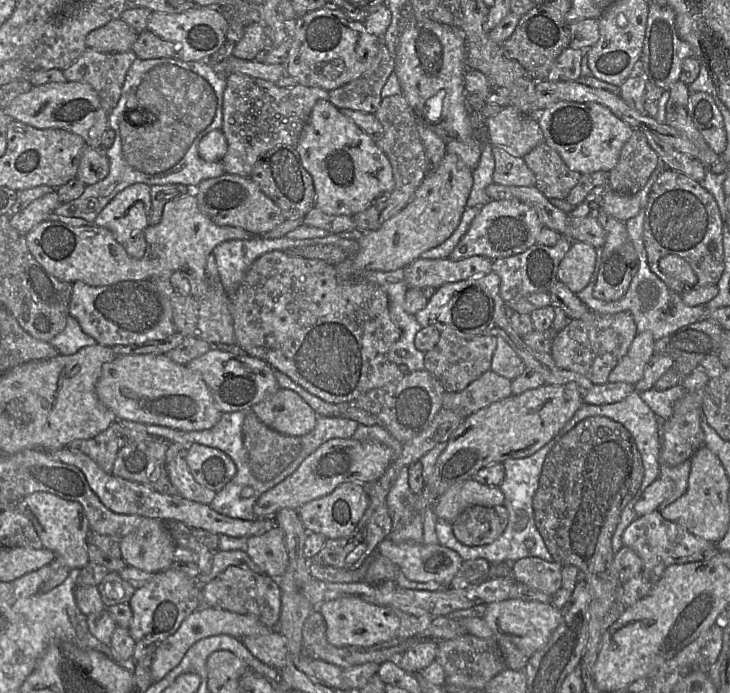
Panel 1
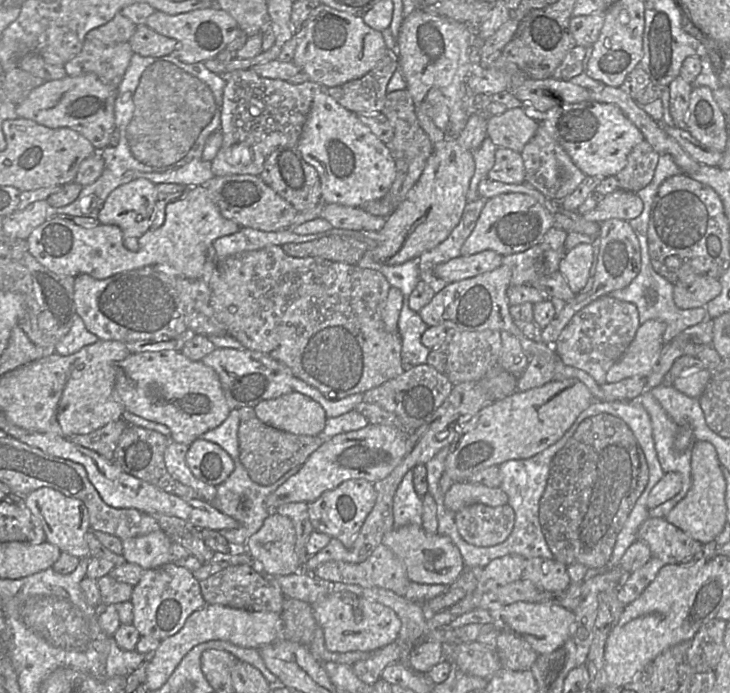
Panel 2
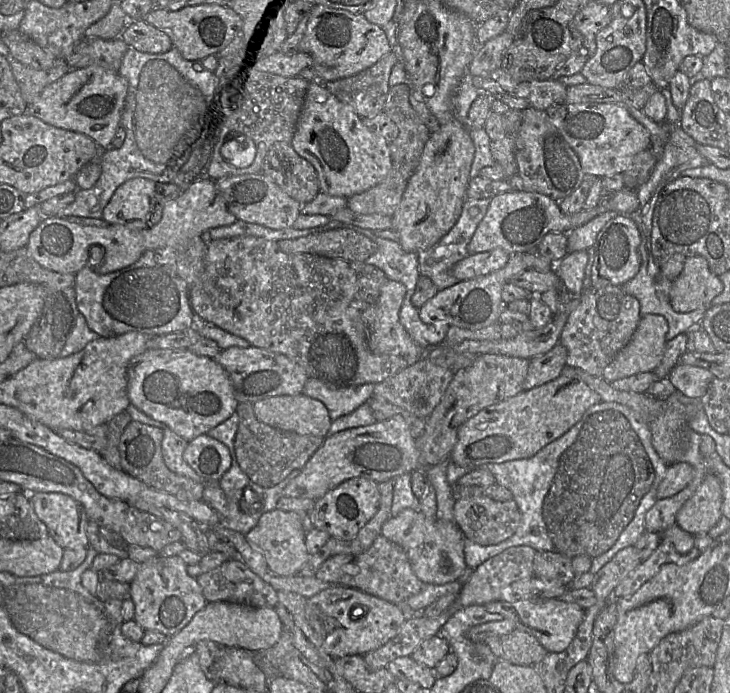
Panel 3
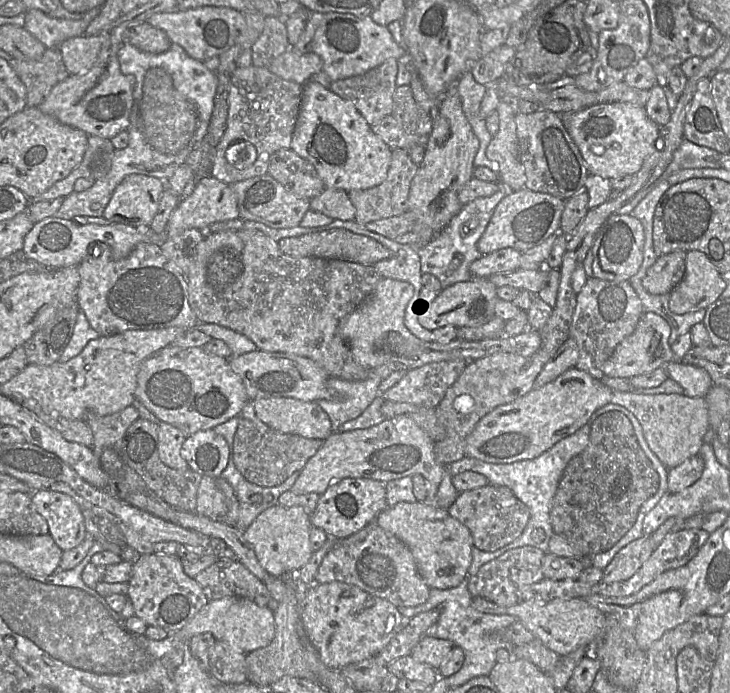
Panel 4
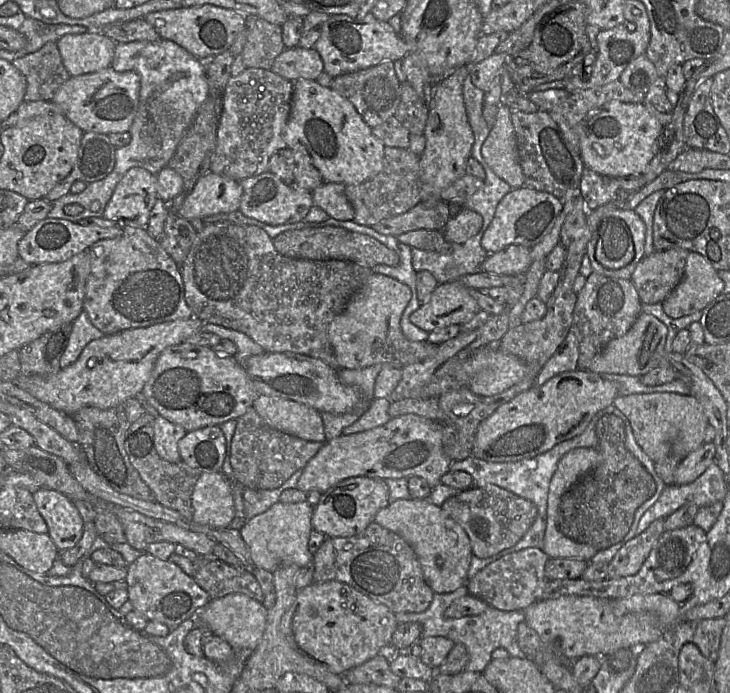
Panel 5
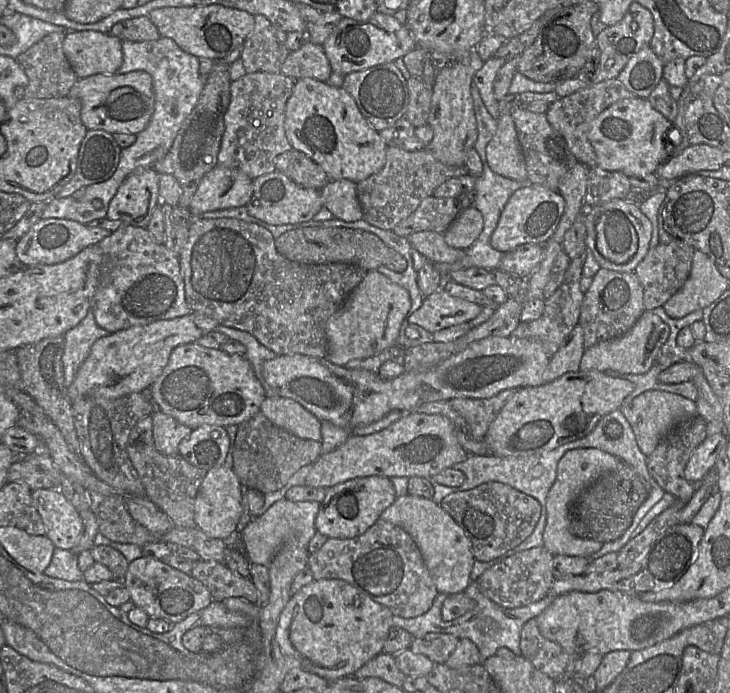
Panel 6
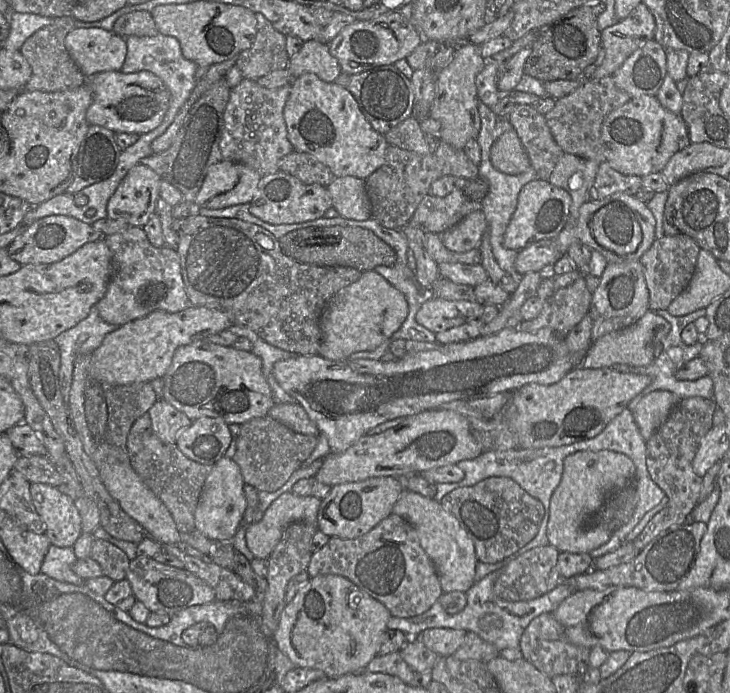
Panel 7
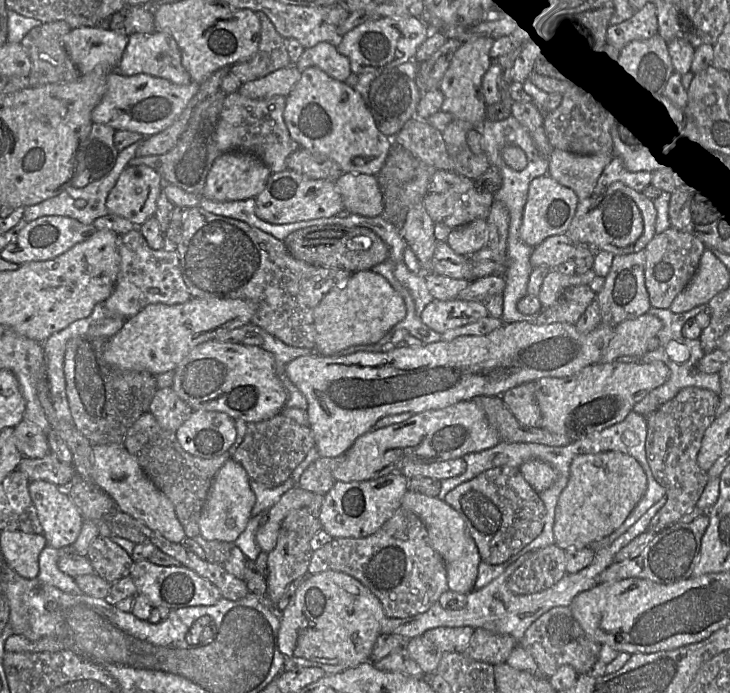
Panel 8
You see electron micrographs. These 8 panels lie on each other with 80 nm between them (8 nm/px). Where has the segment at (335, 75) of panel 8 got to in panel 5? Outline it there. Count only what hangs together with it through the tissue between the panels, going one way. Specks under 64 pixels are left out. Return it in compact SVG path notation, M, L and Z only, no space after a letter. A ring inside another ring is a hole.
M286 48L279 54L270 69L275 74L295 82L299 79L316 80L324 71L320 54L316 49Z

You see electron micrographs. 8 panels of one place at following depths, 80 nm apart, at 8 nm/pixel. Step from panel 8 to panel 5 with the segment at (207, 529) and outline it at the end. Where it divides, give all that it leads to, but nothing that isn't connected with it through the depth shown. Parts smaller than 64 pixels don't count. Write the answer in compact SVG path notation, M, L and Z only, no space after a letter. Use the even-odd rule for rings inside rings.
M220 471L202 473L192 494L192 521L212 528L229 528L235 515L232 486Z

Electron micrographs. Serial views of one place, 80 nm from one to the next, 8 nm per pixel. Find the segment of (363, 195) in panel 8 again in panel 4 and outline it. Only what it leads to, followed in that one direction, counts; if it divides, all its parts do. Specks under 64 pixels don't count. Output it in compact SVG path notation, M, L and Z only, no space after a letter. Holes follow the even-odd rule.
M324 188L309 202L309 209L320 212L331 219L354 220L356 209L351 203L348 192L342 189Z

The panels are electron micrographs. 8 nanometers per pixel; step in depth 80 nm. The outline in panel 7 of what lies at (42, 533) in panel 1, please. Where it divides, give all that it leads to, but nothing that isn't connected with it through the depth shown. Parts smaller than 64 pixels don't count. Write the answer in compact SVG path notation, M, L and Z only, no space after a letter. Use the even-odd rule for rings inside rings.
M31 483L30 495L51 545L73 547L82 534L81 517L74 500L57 487Z

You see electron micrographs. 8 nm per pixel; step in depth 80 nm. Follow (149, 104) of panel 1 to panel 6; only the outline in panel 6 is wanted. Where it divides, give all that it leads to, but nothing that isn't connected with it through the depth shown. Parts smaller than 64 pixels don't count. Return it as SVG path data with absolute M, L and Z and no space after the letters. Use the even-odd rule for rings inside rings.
M161 36L157 40L152 41L122 40L122 51L123 63L116 73L125 74L131 71L145 71L152 77L155 102L151 119L145 129L136 135L135 143L121 150L117 169L110 179L87 186L84 199L81 201L74 199L72 195L64 198L52 198L46 202L45 209L41 215L42 219L61 218L87 224L92 220L105 218L111 199L115 196L126 177L137 167L153 167L157 161L168 153L183 122L190 115L201 95L204 87L204 78L199 74L199 58L183 51L171 38ZM95 199L102 201L102 207L99 210L93 207L93 200Z

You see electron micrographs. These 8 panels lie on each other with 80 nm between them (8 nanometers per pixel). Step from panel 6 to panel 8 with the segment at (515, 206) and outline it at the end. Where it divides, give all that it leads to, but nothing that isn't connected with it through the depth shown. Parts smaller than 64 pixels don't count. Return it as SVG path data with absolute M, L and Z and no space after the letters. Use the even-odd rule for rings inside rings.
M548 174L534 178L529 184L519 229L521 240L534 248L550 236L564 234L575 215L579 201L572 189L561 185Z

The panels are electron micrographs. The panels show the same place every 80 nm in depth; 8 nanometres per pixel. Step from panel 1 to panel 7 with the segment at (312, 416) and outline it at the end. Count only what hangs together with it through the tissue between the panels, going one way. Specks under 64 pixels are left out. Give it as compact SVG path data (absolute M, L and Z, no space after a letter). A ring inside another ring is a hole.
M298 402L275 403L267 415L296 433L315 437L319 435L316 424L309 418L305 409Z

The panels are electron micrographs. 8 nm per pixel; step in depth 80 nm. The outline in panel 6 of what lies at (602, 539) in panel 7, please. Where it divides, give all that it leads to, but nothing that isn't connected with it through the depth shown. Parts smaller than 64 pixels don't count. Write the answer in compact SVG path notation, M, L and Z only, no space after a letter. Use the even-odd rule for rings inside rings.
M579 448L566 452L557 464L556 479L546 497L546 525L543 532L543 547L554 556L589 557L603 547L603 543L574 536L570 532L573 506L579 496L602 475L615 470L621 461L616 456L597 448Z

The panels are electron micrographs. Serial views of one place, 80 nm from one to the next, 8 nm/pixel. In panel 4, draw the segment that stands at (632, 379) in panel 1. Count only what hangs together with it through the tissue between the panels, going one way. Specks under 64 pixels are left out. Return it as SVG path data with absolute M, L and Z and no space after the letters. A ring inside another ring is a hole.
M653 312L643 313L634 332L618 344L612 356L602 365L603 374L608 377L630 379L676 361L668 343L670 331L668 322L661 316Z

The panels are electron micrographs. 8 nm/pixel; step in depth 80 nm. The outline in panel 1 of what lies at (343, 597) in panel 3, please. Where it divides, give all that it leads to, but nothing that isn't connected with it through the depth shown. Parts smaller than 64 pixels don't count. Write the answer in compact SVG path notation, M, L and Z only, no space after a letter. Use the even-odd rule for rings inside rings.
M342 597L316 607L326 622L326 638L336 647L372 647L397 637L400 619L389 607L375 605L357 597Z

